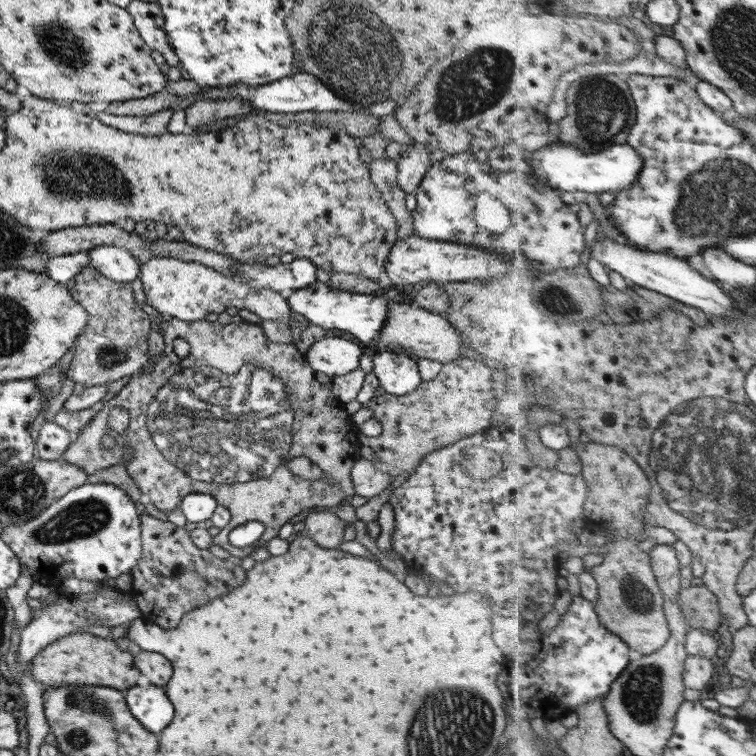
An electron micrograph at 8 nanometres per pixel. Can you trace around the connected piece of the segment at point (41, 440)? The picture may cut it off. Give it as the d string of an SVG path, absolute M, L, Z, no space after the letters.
M54 421L45 422L39 432L35 448L38 456L44 460L56 460L68 450L70 443L74 441L73 434L62 428Z

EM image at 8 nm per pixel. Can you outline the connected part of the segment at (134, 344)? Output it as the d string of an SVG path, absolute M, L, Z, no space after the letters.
M88 267L64 286L89 314L85 329L77 338L75 355L67 373L72 382L81 382L85 388L107 383L121 384L142 370L149 360L147 338L152 330L151 316L136 302L131 283L113 281Z

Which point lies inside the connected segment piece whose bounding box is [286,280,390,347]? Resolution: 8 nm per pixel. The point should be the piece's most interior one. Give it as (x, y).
(363, 315)

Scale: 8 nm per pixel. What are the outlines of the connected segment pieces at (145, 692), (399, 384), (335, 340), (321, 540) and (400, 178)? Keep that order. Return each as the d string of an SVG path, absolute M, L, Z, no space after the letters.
M134 685L128 688L124 695L132 716L150 733L160 734L172 722L172 702L166 698L164 690L158 688L158 685Z
M381 351L372 355L373 371L379 385L391 395L408 395L422 381L417 361L410 354Z
M323 337L308 345L305 359L316 372L331 377L342 376L359 367L362 345L341 337Z
M329 510L311 511L304 520L301 534L311 536L322 548L336 549L344 541L346 522Z
M413 142L400 156L397 162L397 182L406 194L414 194L426 172L433 166L433 155L436 152L424 147L424 144Z

